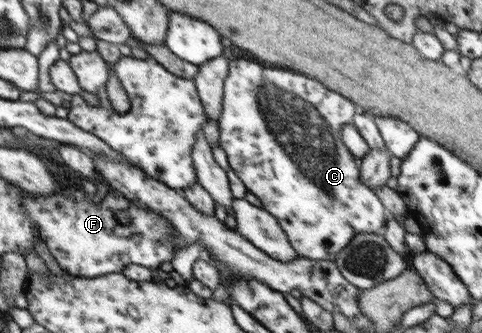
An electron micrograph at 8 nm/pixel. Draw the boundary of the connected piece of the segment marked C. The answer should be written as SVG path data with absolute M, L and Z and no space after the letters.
M230 57L228 63L227 78L225 78L222 110L220 115L219 146L226 152L231 169L237 174L237 177L243 181L246 189L253 193L262 203L262 208L272 213L279 222L279 225L285 230L291 245L295 248L299 257L309 258L310 260L321 261L334 259L339 255L342 249L345 249L351 240L359 233L376 233L381 227L386 226L387 209L378 198L378 195L360 178L359 159L347 150L343 139L341 139L341 129L345 124L351 124L352 119L359 111L357 106L340 93L334 92L321 85L315 79L309 79L305 75L297 75L293 71L283 71L283 69L265 69L263 65L247 59L233 59Z

